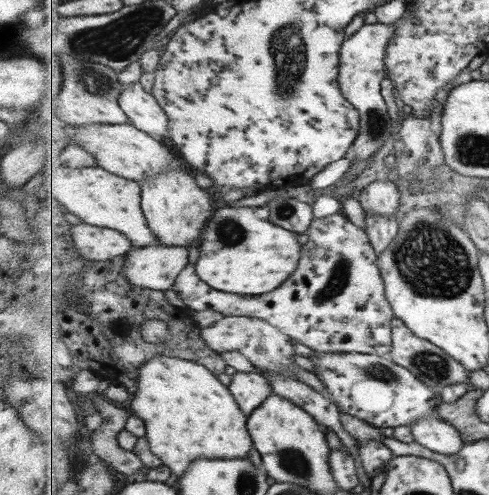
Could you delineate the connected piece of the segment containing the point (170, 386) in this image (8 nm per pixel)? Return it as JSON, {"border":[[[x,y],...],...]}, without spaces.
{"border":[[[156,356],[139,370],[140,387],[130,402],[132,414],[137,414],[146,424],[146,439],[150,442],[150,451],[159,457],[164,465],[178,477],[182,477],[197,459],[249,459],[254,448],[252,435],[248,429],[248,418],[236,401],[231,389],[207,370],[206,366],[178,357]]]}

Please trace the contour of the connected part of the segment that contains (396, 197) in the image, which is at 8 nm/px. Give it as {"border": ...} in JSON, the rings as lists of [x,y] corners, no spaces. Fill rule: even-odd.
{"border":[[[374,180],[362,190],[359,201],[367,213],[394,217],[401,204],[401,196],[394,181]]]}

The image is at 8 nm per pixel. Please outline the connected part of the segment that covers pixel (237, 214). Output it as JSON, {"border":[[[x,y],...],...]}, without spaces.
{"border":[[[238,206],[217,208],[204,228],[204,238],[199,242],[198,277],[213,289],[240,295],[263,295],[275,291],[281,283],[291,278],[300,267],[304,246],[297,242],[298,233],[291,232],[271,220],[255,218],[255,207]]]}

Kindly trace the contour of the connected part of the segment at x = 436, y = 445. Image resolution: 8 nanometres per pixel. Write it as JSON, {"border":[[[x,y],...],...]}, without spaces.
{"border":[[[427,417],[411,426],[414,440],[435,452],[452,455],[458,454],[467,446],[462,434],[456,427],[442,419]]]}

